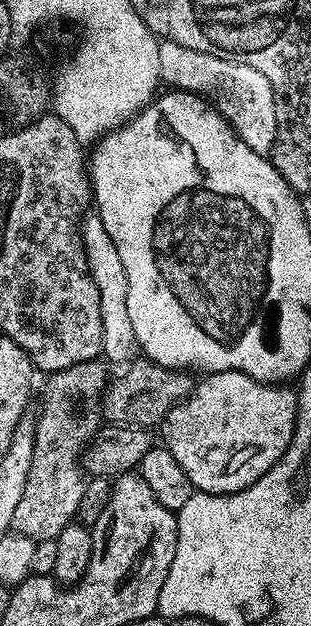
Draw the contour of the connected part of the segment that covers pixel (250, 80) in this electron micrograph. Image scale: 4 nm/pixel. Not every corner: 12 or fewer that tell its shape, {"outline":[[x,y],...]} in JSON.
{"outline":[[160,40],[164,86],[202,97],[245,147],[275,143],[261,71]]}

